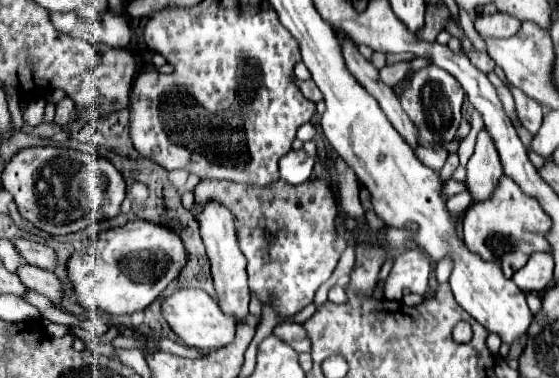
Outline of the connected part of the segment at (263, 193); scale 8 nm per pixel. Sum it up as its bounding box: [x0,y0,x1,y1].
[195,179,339,315]

